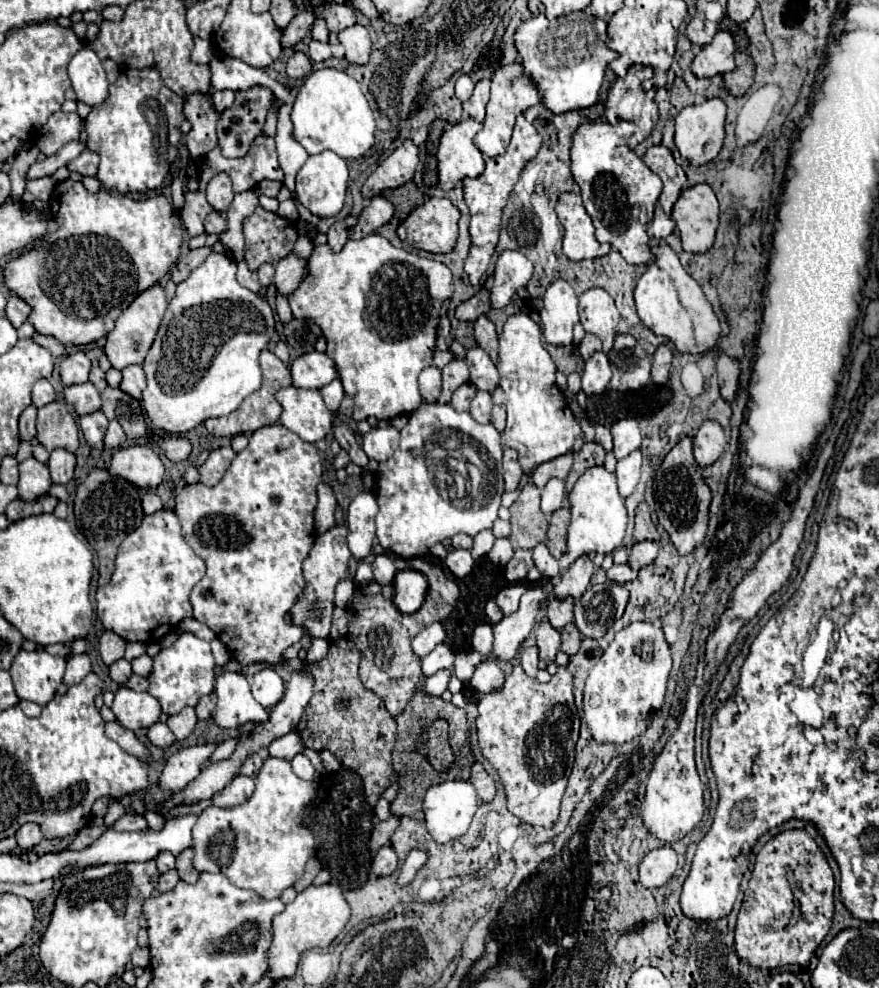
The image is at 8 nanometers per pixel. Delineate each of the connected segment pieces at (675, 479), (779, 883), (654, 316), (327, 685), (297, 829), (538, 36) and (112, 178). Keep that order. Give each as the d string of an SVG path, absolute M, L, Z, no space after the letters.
M682 437L678 445L666 455L656 477L654 477L654 499L658 523L668 531L674 547L680 555L692 553L706 535L708 525L708 505L710 505L710 487L702 477L702 469L692 455L692 439Z
M788 829L788 831L782 831L778 833L776 837L772 837L762 849L760 853L756 855L756 865L754 865L754 871L752 871L752 879L750 879L750 885L744 893L744 901L742 901L742 907L740 907L740 913L738 913L738 923L736 923L736 953L746 959L752 967L782 967L782 965L792 965L792 963L798 963L798 965L804 965L808 963L808 959L814 955L814 949L822 943L822 939L828 935L830 931L830 925L832 925L832 915L834 915L834 873L822 853L822 849L818 847L816 839L806 833L804 829Z
M668 245L652 247L654 261L646 273L638 279L634 289L634 301L640 321L654 333L668 337L680 353L706 353L720 335L720 323L710 303L706 301L702 287L684 271L676 253Z
M344 637L330 643L330 651L322 661L308 665L308 671L314 675L314 695L298 723L298 733L306 747L314 751L328 749L344 767L356 771L364 781L366 799L374 807L392 783L390 755L396 741L396 721L382 699L364 689L358 677L360 659L362 653Z
M268 757L256 775L256 791L252 797L234 809L220 809L220 807L206 807L194 829L192 829L192 841L194 841L194 867L196 871L208 871L208 873L224 873L232 885L242 889L252 889L264 899L276 899L280 893L288 887L292 887L304 873L304 865L308 857L314 855L316 839L310 829L302 827L302 811L310 803L310 799L316 793L316 783L300 779L288 761Z
M574 11L556 21L548 21L544 15L532 17L518 27L514 41L526 73L534 77L538 91L544 97L544 105L552 113L594 105L606 67L618 57L618 53L606 47L606 23L588 11Z
M154 67L148 69L124 69L122 75L116 79L116 83L110 85L110 97L94 105L88 119L86 119L86 131L88 131L88 149L96 151L100 155L100 167L98 167L98 179L102 185L118 191L130 191L130 193L144 193L148 189L156 189L168 169L170 163L174 161L182 133L180 133L180 123L184 121L184 111L182 111L184 99L170 91L162 79L160 73Z

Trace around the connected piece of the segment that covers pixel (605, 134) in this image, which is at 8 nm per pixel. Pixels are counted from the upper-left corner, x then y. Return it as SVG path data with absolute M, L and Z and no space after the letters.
M606 121L580 125L572 139L572 175L582 189L584 207L594 221L596 239L616 247L628 263L642 265L652 259L646 223L650 221L654 203L662 191L662 181L626 145L626 139L634 130L635 125L626 121L617 125Z

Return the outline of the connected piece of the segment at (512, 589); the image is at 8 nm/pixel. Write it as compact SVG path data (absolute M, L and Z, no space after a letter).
M514 583L506 589L502 589L496 597L496 603L500 605L500 609L504 611L504 615L512 615L518 605L520 605L520 597L528 591L528 585L526 583Z

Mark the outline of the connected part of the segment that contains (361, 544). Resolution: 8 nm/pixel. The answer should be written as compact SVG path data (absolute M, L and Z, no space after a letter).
M360 493L352 499L348 507L346 527L348 527L348 547L356 559L364 559L372 551L376 537L376 519L378 505L374 493Z

